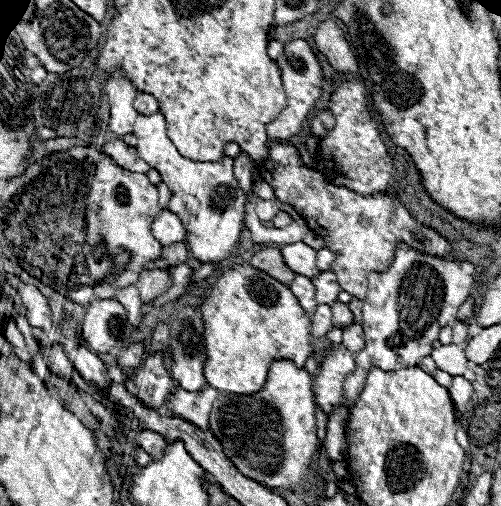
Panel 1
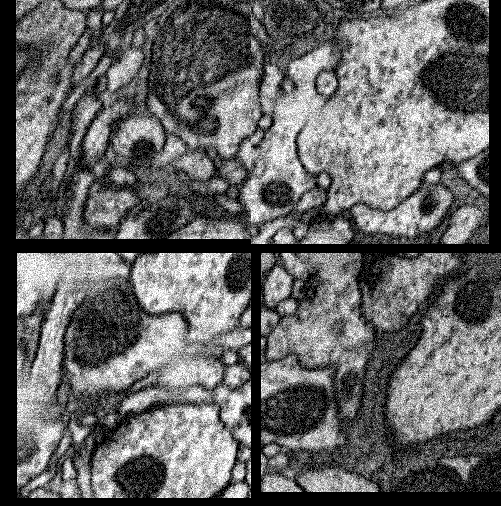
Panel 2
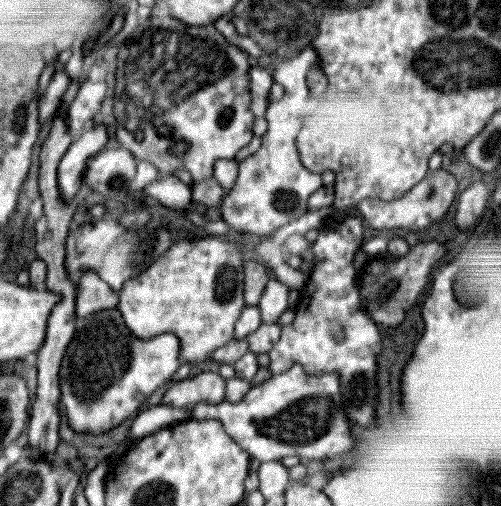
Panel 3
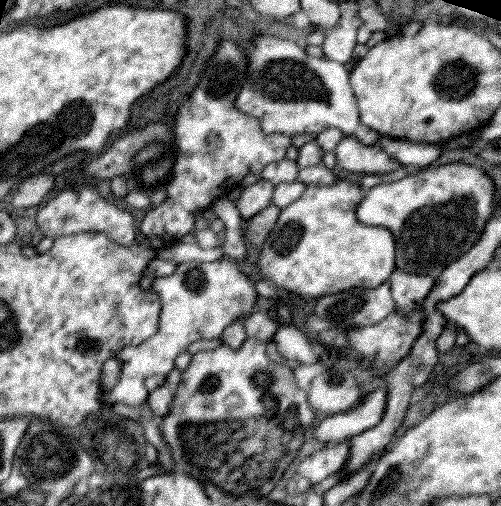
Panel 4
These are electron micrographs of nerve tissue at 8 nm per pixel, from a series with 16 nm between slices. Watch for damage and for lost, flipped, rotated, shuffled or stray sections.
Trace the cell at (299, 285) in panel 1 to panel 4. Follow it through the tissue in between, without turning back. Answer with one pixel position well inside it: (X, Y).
(282, 194)

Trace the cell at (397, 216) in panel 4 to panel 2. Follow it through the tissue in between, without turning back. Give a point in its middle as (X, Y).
(112, 343)

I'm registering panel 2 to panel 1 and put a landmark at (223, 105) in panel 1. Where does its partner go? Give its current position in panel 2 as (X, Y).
(360, 154)

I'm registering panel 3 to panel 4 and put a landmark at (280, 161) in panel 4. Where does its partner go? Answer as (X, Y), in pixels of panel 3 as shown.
(269, 347)

